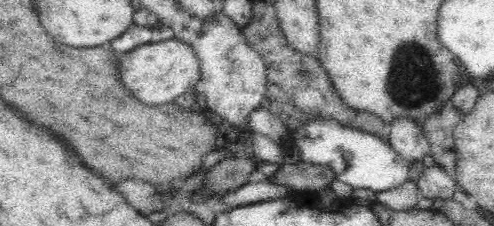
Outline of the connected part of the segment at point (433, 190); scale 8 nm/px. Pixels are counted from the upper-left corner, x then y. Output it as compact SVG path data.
M433 165L422 172L415 181L420 198L452 199L460 189L453 175L446 173L440 165Z

